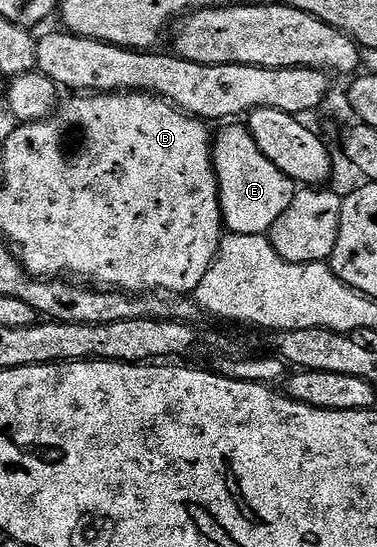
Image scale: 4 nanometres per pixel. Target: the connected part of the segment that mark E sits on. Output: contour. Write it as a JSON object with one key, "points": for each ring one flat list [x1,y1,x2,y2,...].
{"points":[[225,125,213,139,213,168,217,174,221,218,224,226,235,235,265,235,279,221,279,213,291,205,297,195,298,184,287,177,259,149,248,126]]}

